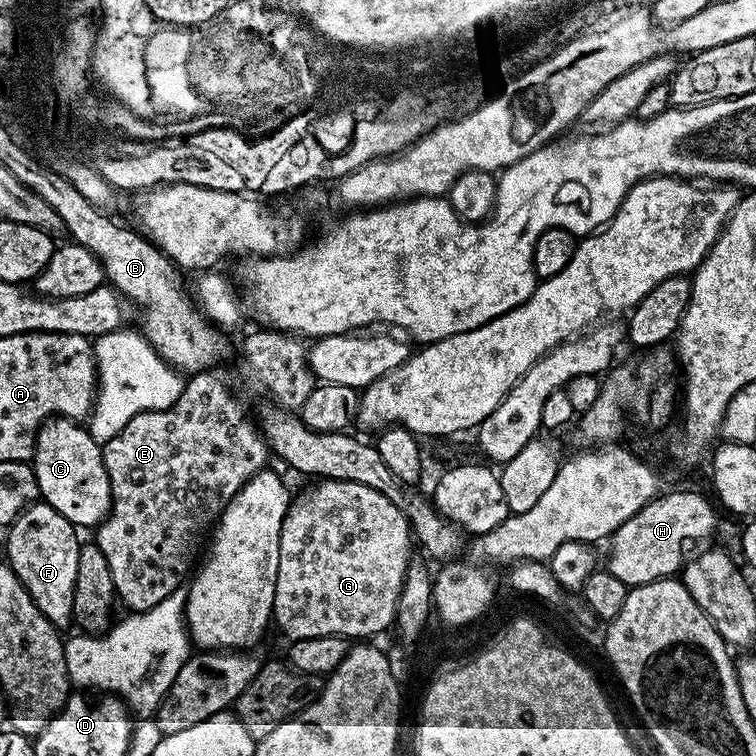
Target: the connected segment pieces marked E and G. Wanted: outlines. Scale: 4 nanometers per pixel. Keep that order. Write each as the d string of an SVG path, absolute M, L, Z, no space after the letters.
M256 330L260 332L252 332L244 340L244 353L240 356L240 361L233 368L217 366L208 368L204 372L193 371L192 377L187 377L182 394L178 398L178 402L174 402L174 406L170 406L164 412L162 410L154 410L153 412L143 412L134 418L130 418L130 422L126 422L126 426L122 426L122 430L118 434L114 434L114 438L110 438L103 445L104 465L106 466L106 474L110 482L110 490L112 491L112 510L108 514L107 520L102 521L95 529L94 542L102 550L102 554L106 554L106 562L110 565L110 574L114 577L114 586L119 603L128 607L129 613L148 612L154 606L158 606L158 602L162 602L170 594L174 594L181 587L180 576L187 577L189 575L188 567L192 564L192 559L196 556L196 551L200 548L200 543L205 543L206 533L219 521L220 515L226 510L226 506L234 498L234 494L238 494L238 490L242 490L242 486L246 486L246 482L250 478L254 478L259 472L265 471L264 464L270 457L270 449L262 435L258 424L248 417L248 403L255 396L269 396L270 399L284 410L298 410L306 402L306 398L310 398L314 387L314 377L312 368L308 364L308 348L305 341L295 334L286 332L278 332L275 330Z
M321 479L313 484L316 484L313 488L308 488L305 492L298 493L297 496L295 493L291 497L288 513L282 522L280 549L278 550L278 578L274 586L272 620L275 627L277 624L288 635L289 641L301 640L302 638L322 638L323 636L372 638L368 636L376 636L379 632L386 631L387 628L391 629L396 619L398 598L402 594L402 582L406 578L406 570L409 564L414 559L414 553L412 553L414 535L411 527L402 514L402 510L398 510L398 506L394 506L394 502L390 502L390 498L386 498L386 494L378 494L378 490L370 490L370 486L362 486L358 482L350 482L349 480L326 479Z

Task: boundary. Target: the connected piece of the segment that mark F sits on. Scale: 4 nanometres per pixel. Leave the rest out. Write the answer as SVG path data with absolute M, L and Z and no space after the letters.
M37 502L31 504L17 520L7 529L8 532L8 557L6 563L14 570L16 577L26 586L30 598L34 598L34 606L42 610L42 614L58 630L72 628L72 607L74 606L74 578L78 578L78 554L80 553L81 537L78 538L78 529L58 510L54 510L48 504Z

